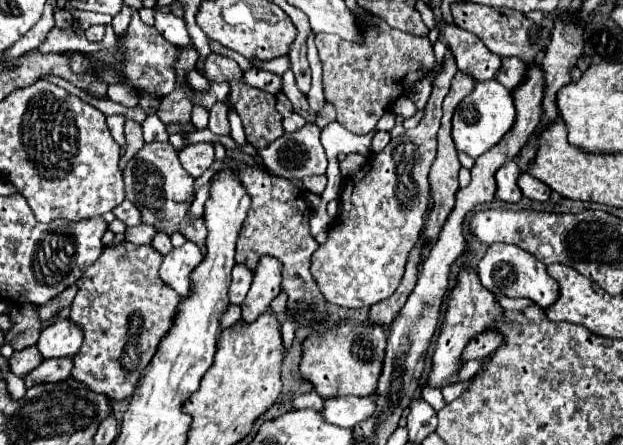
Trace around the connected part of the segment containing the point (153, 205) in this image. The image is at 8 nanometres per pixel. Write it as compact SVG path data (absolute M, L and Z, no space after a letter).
M150 142L144 144L144 148L126 164L124 172L124 190L126 200L132 202L140 210L142 224L154 226L156 232L164 230L166 234L180 232L186 240L200 246L200 252L204 254L204 238L206 238L206 226L202 218L192 220L188 216L188 206L194 202L194 178L182 170L182 164L178 162L178 152L170 142Z

